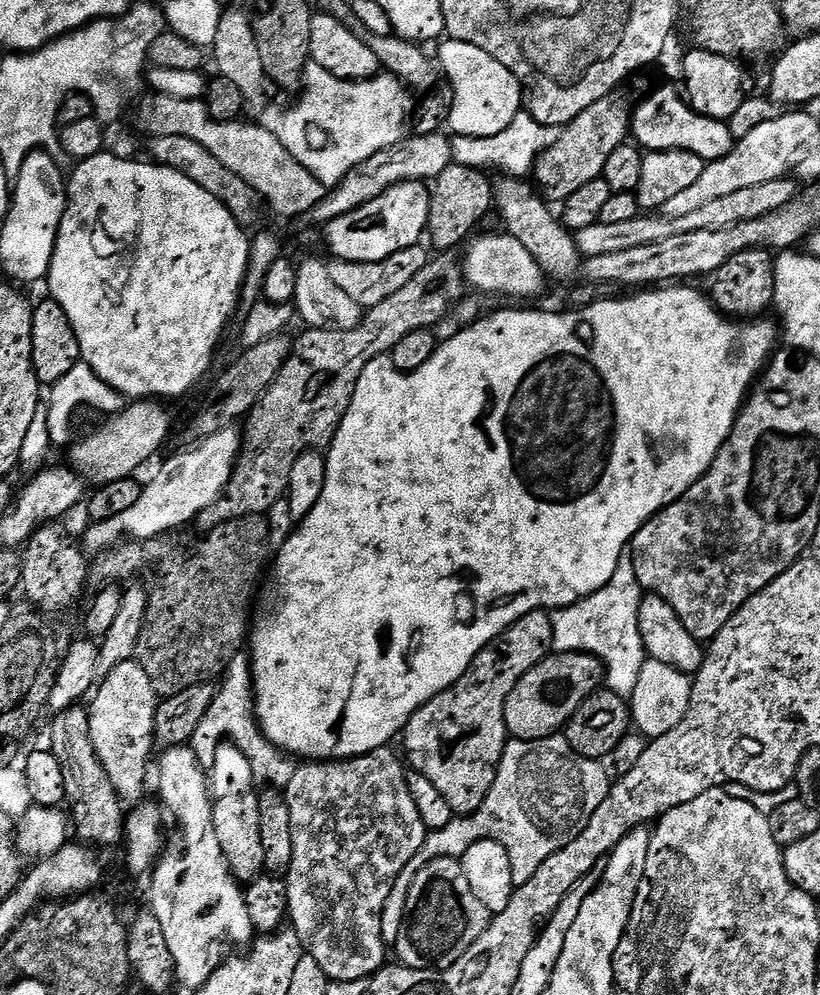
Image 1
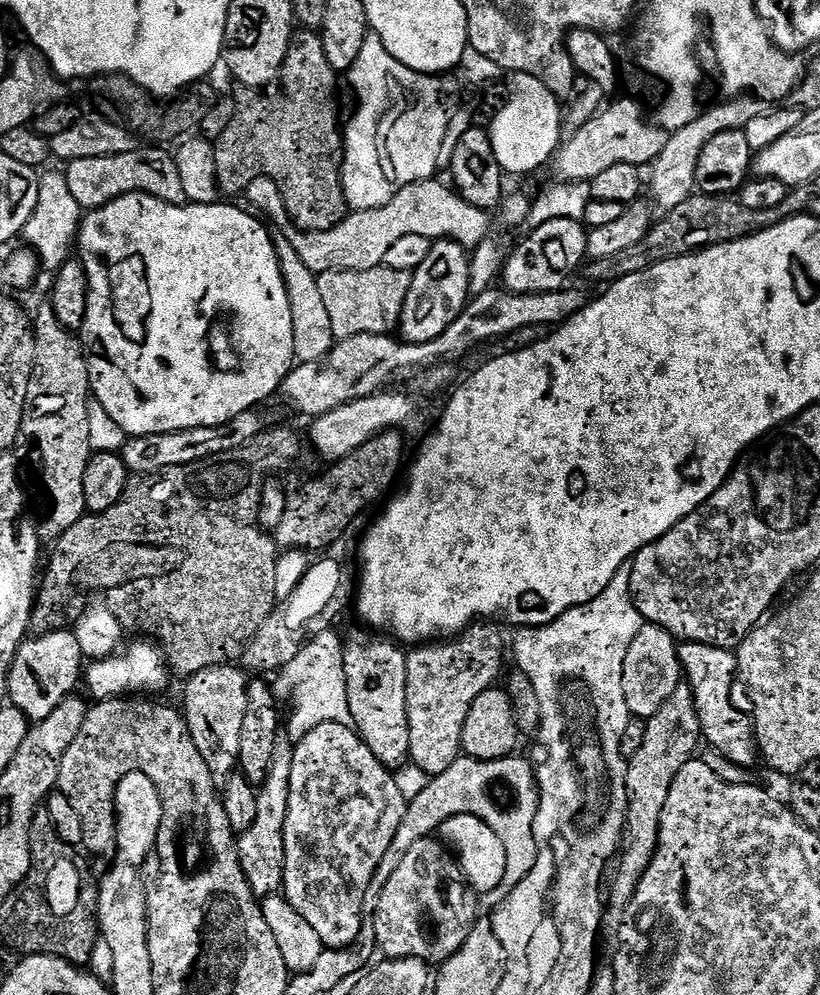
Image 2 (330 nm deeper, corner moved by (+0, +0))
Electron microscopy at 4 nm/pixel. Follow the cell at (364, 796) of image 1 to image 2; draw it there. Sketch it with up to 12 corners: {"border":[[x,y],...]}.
{"border":[[336,723],[294,744],[282,895],[348,948],[404,817]]}

